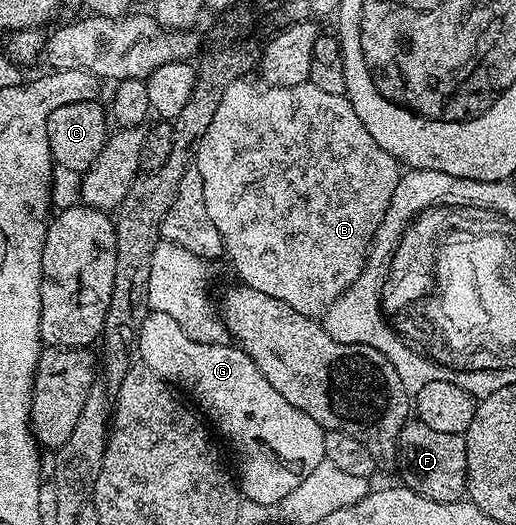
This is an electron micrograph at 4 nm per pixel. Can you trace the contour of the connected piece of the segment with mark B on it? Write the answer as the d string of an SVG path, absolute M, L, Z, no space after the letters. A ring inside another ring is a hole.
M243 77L228 85L224 93L224 101L220 101L220 109L216 109L216 117L212 117L212 125L208 125L208 133L204 133L198 146L196 166L204 181L204 205L208 209L208 217L220 233L225 254L228 259L230 255L230 263L245 286L260 293L268 293L268 297L276 297L276 301L284 301L284 305L292 305L292 309L300 313L311 317L322 317L325 316L326 310L352 286L362 271L370 242L374 239L376 229L380 229L380 221L384 221L392 195L396 193L400 164L384 149L380 149L376 141L372 141L372 133L364 129L364 121L356 117L356 109L352 109L350 100L345 95L324 93L324 89L316 89L316 85L312 85L309 81L295 87L273 85L257 87L248 80L249 78Z

